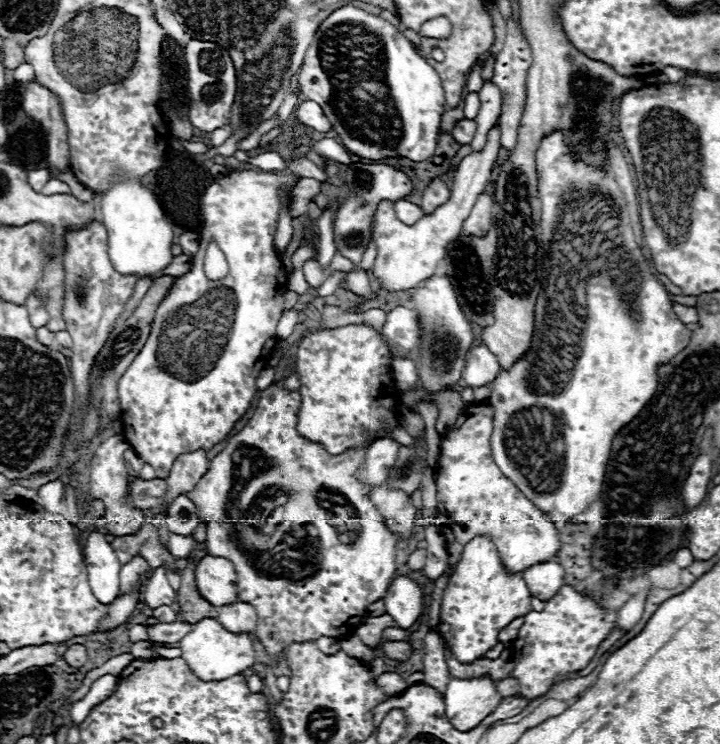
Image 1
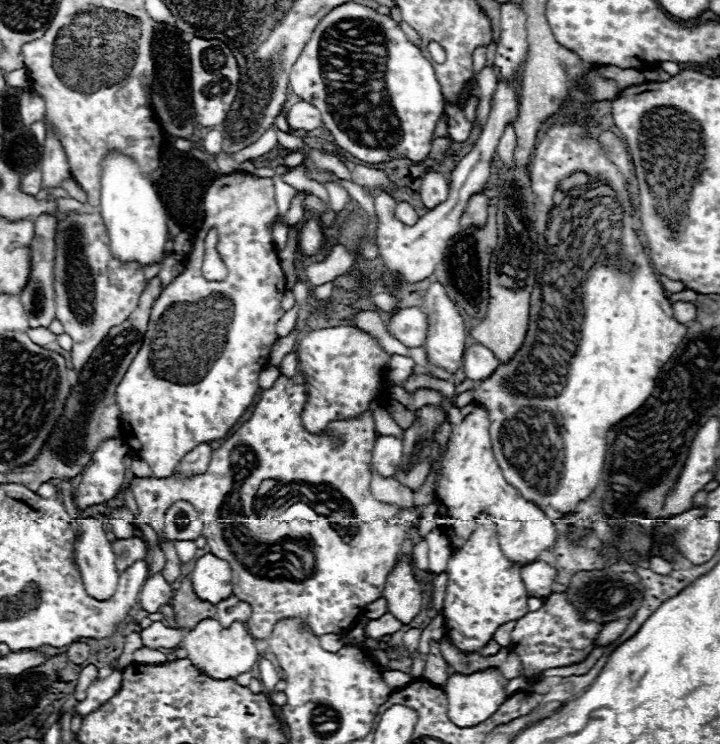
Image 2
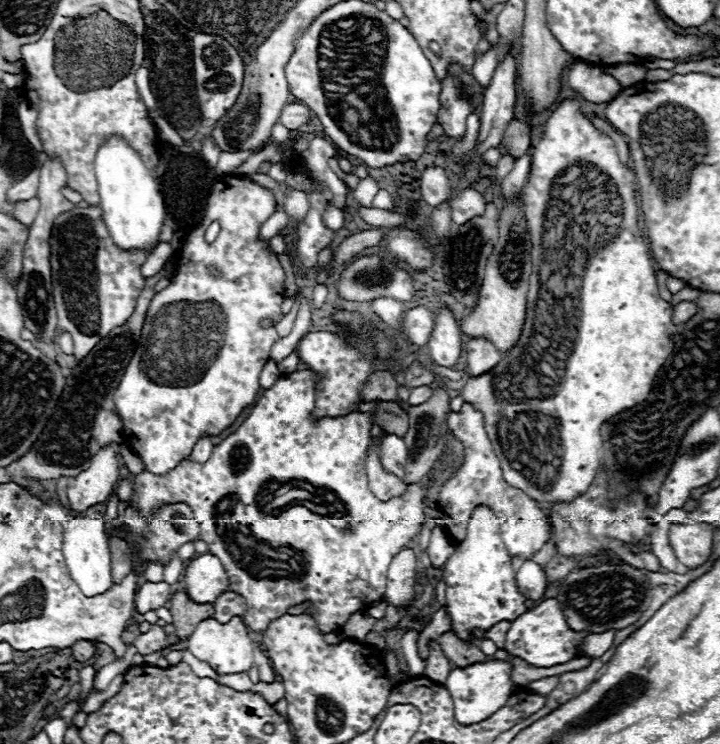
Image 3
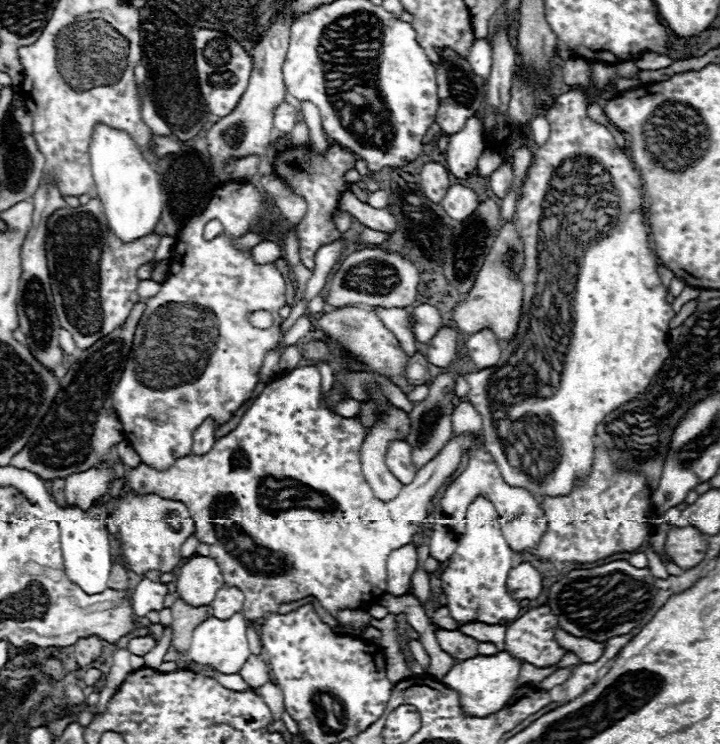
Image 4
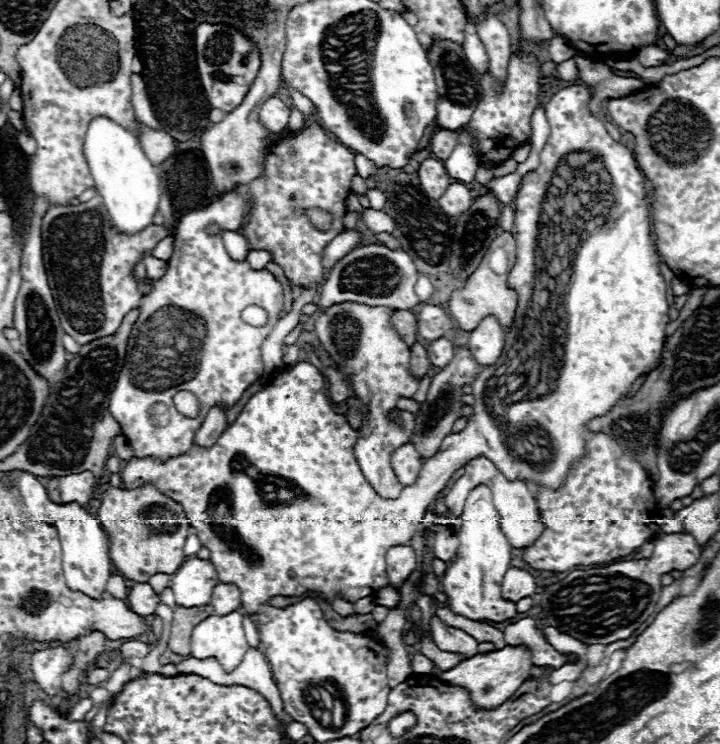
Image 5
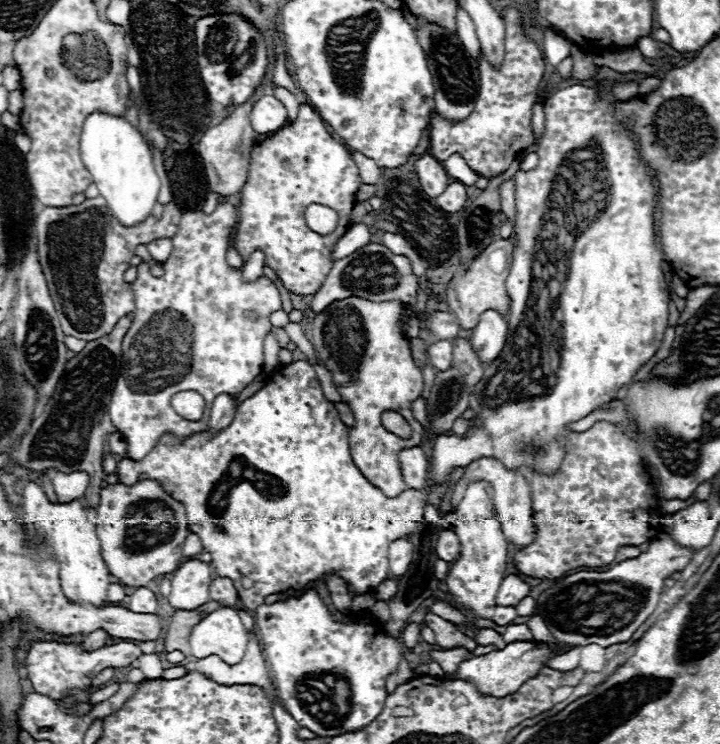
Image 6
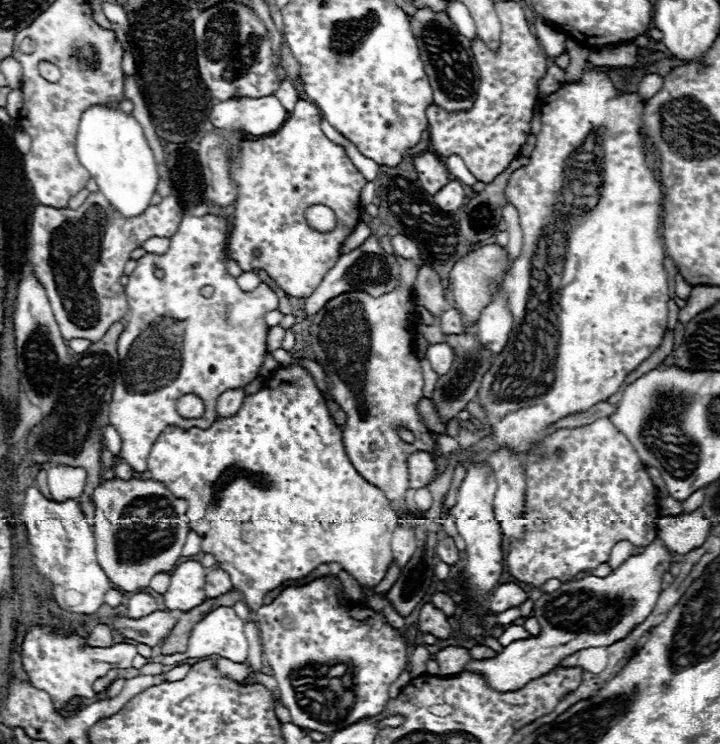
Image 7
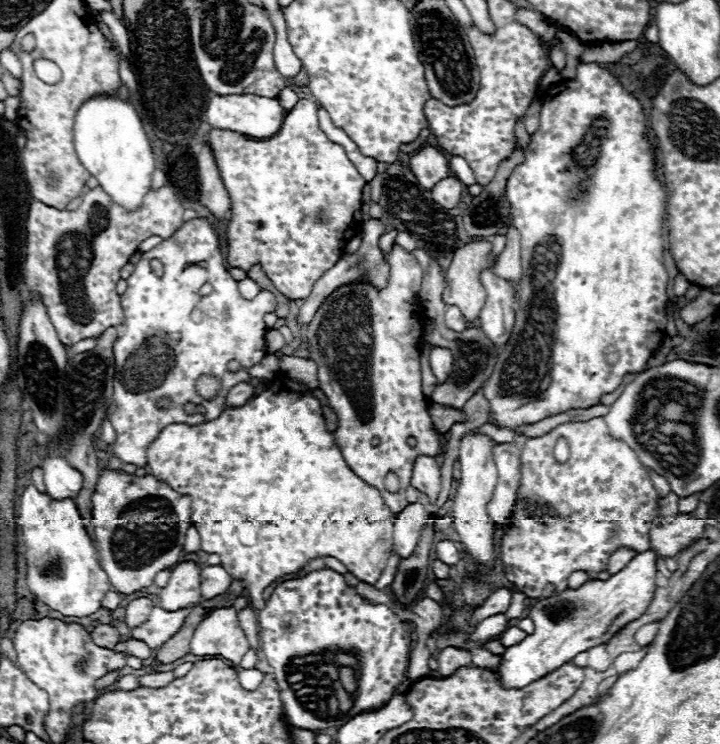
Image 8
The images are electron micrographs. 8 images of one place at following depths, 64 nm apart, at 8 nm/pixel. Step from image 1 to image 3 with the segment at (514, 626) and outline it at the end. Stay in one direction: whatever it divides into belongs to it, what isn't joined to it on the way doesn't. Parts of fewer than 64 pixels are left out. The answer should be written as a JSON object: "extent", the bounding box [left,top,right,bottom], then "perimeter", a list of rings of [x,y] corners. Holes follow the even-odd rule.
{"extent":[486,620,510,648],"perimeter":[[[504,620],[504,622],[498,622],[494,628],[490,628],[490,630],[486,632],[486,638],[488,638],[488,640],[492,640],[498,648],[504,648],[508,630],[510,630],[510,622],[506,622],[506,620]]]}

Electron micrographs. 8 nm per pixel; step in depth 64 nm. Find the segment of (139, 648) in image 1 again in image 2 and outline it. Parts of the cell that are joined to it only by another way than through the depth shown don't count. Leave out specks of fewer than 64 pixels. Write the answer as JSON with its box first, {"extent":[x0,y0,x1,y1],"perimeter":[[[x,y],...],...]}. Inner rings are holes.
{"extent":[133,647,167,664],"perimeter":[[[142,647],[133,654],[134,662],[143,664],[161,664],[167,661],[167,656],[158,650]]]}

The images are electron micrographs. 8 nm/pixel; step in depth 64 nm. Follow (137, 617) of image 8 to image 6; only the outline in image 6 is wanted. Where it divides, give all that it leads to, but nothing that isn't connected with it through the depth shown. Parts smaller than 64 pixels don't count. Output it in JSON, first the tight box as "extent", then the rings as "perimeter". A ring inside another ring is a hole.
{"extent":[126,586,158,614],"perimeter":[[[138,586],[130,596],[128,596],[128,604],[126,604],[128,610],[134,610],[138,614],[156,614],[156,608],[158,608],[158,600],[156,596],[144,588],[144,586]]]}

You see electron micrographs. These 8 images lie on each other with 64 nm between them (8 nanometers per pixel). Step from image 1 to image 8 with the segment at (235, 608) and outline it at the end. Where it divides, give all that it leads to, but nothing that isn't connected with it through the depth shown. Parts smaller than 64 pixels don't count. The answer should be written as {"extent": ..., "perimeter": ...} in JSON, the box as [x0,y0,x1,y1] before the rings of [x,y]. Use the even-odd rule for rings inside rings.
{"extent":[202,566,230,598],"perimeter":[[[202,566],[202,596],[214,598],[230,588],[230,574],[222,566]]]}

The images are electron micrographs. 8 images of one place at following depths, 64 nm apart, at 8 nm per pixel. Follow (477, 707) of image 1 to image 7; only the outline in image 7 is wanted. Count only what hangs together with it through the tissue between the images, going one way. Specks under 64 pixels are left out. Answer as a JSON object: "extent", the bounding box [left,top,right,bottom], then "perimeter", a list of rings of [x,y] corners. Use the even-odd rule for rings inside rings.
{"extent":[464,540,678,692],"perimeter":[[[654,540],[642,554],[630,556],[604,578],[584,576],[580,580],[564,582],[556,592],[544,592],[534,602],[532,612],[542,626],[542,634],[538,638],[532,636],[512,642],[494,658],[470,660],[464,670],[484,676],[488,686],[496,692],[514,692],[526,686],[526,682],[554,670],[564,656],[570,656],[576,650],[610,646],[626,638],[634,626],[644,622],[654,610],[658,594],[662,592],[662,576],[670,570],[672,562],[678,562],[678,556],[670,554],[662,540]]]}

